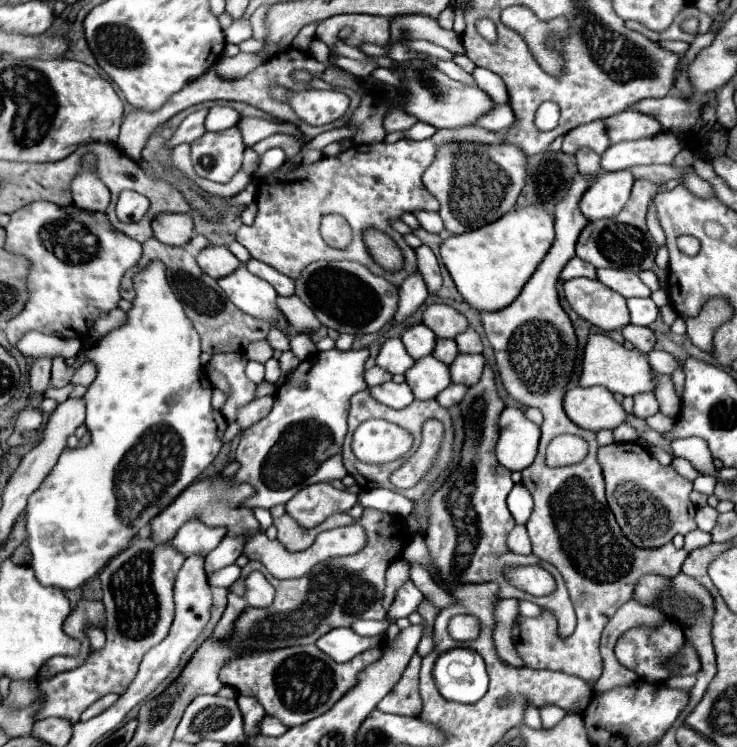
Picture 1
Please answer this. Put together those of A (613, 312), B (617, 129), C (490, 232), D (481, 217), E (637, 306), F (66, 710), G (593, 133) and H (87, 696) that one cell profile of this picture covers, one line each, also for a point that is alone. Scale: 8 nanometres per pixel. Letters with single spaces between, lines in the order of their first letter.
A
B
C
D
E
F H
G

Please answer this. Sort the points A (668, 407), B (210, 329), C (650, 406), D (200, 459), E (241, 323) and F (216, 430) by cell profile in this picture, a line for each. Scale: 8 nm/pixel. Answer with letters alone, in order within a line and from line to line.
A
B E
C
D F

